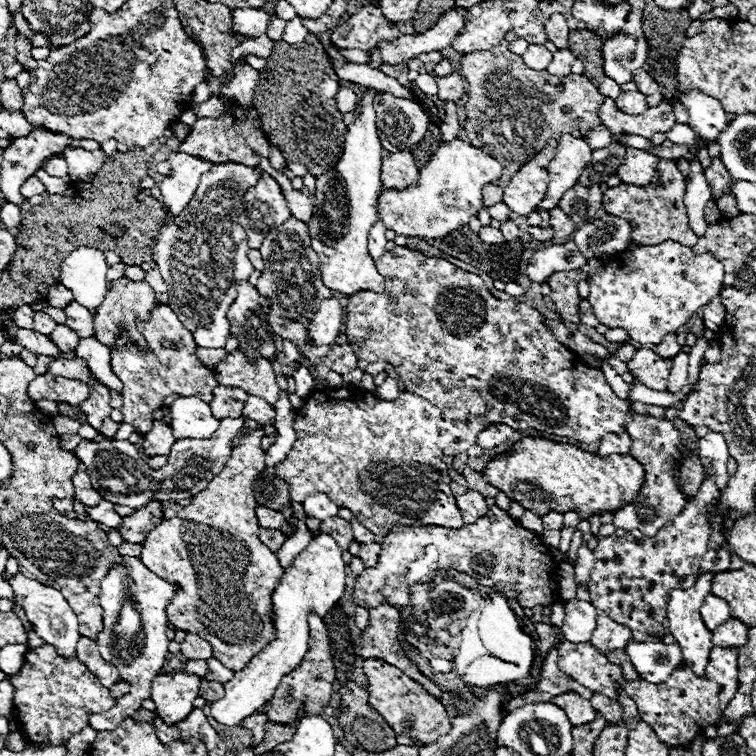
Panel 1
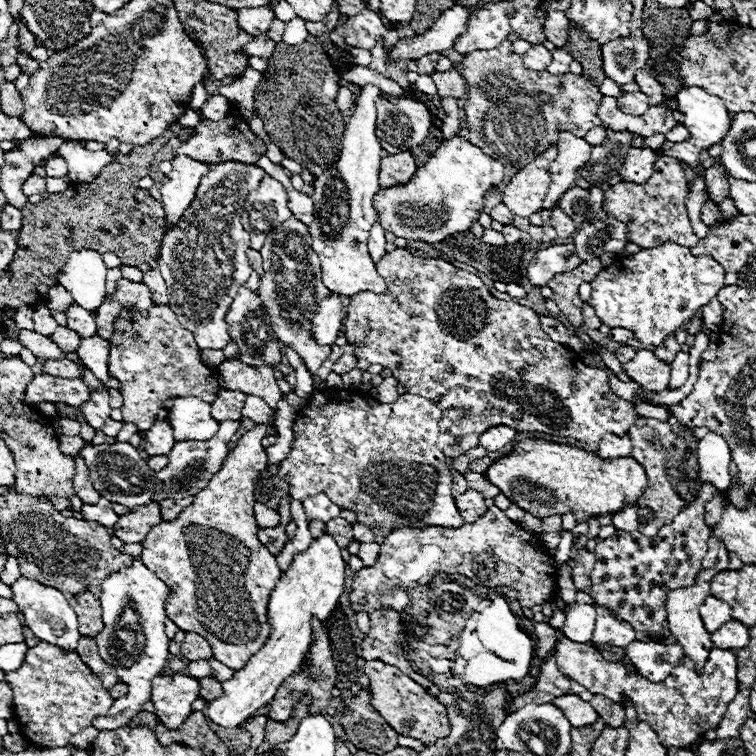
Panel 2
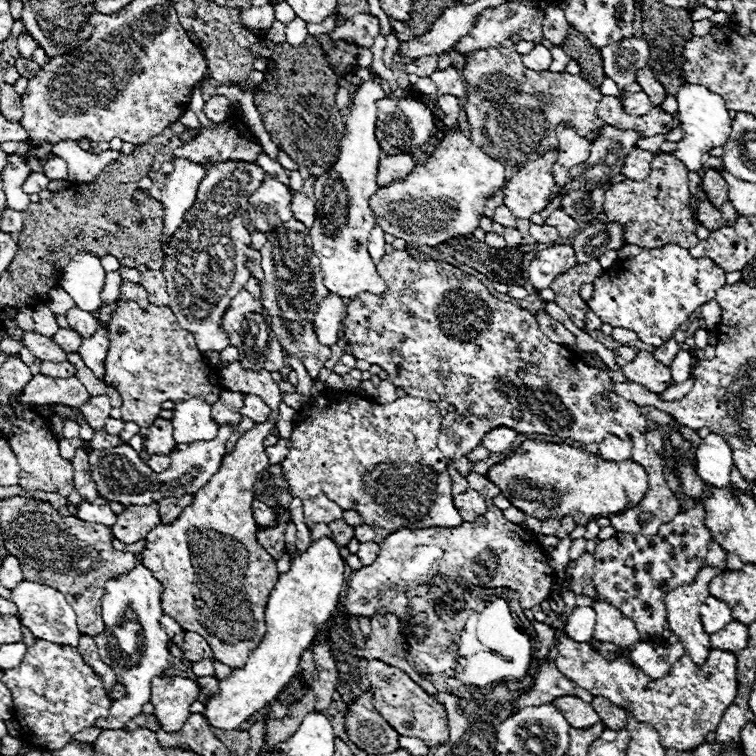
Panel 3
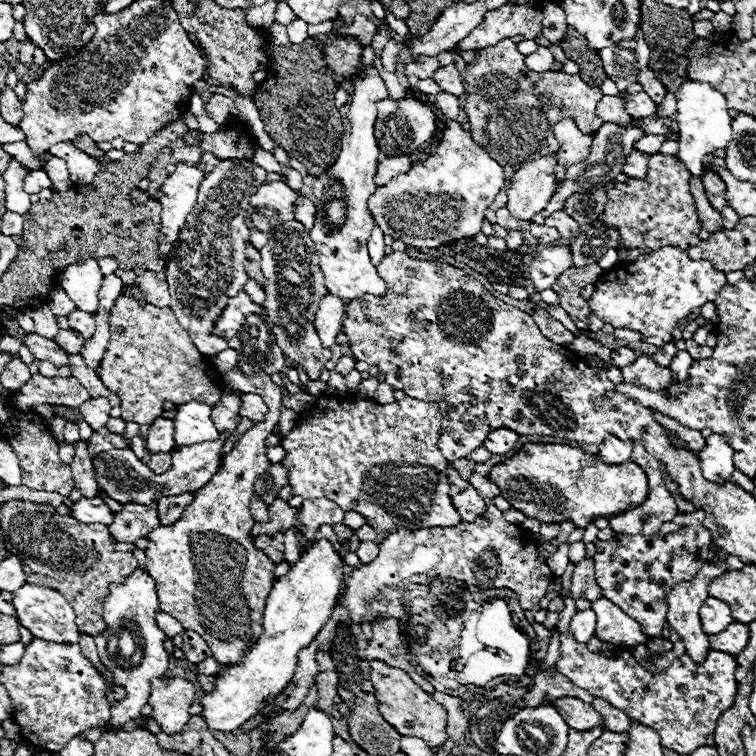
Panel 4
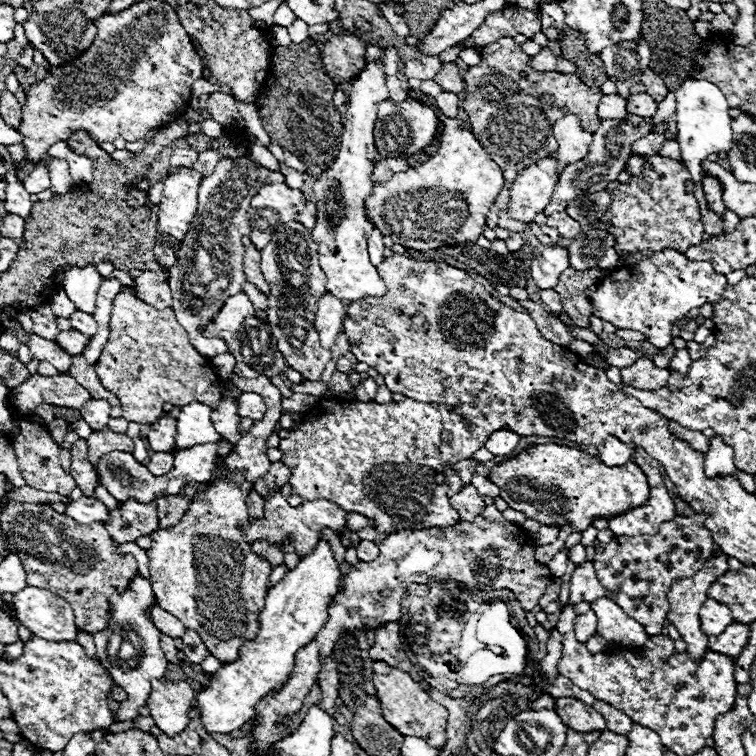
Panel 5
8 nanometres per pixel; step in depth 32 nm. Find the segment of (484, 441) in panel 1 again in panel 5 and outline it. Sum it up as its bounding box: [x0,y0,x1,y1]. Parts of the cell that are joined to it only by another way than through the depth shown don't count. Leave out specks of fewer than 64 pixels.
[484,430,520,456]

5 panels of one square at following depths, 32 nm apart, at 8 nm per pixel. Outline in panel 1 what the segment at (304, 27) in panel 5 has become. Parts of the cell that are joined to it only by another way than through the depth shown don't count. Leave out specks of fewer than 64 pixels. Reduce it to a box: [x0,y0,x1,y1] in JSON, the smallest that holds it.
[282,16,308,44]

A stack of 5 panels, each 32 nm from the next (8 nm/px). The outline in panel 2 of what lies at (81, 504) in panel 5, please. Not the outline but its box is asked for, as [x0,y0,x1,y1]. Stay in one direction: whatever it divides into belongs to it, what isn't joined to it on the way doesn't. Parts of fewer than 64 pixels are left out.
[82,498,118,528]

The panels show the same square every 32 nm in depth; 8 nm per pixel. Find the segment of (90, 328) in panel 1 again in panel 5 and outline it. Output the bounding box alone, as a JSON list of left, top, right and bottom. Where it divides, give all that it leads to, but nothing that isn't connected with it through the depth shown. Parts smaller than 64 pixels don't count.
[68,310,98,338]

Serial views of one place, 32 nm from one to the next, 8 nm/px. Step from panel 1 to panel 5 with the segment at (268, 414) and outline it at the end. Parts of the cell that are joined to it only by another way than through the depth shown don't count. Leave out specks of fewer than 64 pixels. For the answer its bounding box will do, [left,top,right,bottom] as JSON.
[238,392,266,422]

